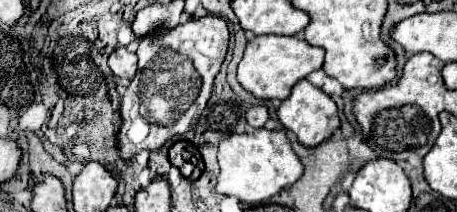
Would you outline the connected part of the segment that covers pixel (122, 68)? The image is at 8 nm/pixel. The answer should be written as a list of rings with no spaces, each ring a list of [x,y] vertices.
[[[116,48],[108,58],[108,66],[114,72],[114,76],[128,80],[132,80],[136,74],[136,62],[138,62],[136,54],[128,48]]]

